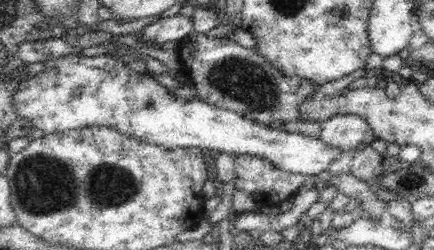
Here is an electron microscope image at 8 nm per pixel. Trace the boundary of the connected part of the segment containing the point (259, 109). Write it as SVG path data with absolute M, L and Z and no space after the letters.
M194 31L179 43L177 53L182 71L190 72L191 84L197 90L196 98L216 108L247 116L251 121L272 129L283 129L280 124L299 121L301 104L316 91L310 80L285 76L255 50L243 48L230 38L212 38Z

